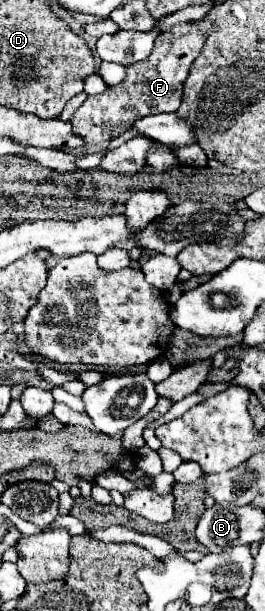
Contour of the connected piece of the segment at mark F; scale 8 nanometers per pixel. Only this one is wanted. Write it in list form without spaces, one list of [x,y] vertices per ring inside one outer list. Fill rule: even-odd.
[[[203,18],[193,24],[191,22],[177,24],[171,28],[171,32],[159,34],[155,38],[155,48],[151,56],[139,64],[131,64],[121,84],[109,86],[103,94],[89,96],[81,104],[81,108],[69,120],[73,126],[73,134],[81,136],[89,144],[101,144],[121,136],[125,130],[133,126],[135,120],[141,120],[147,114],[177,112],[177,106],[181,104],[181,90],[185,78],[189,76],[189,68],[195,62],[195,58],[201,54],[201,48],[205,46],[205,38],[211,34],[211,30],[213,30],[213,22]]]

